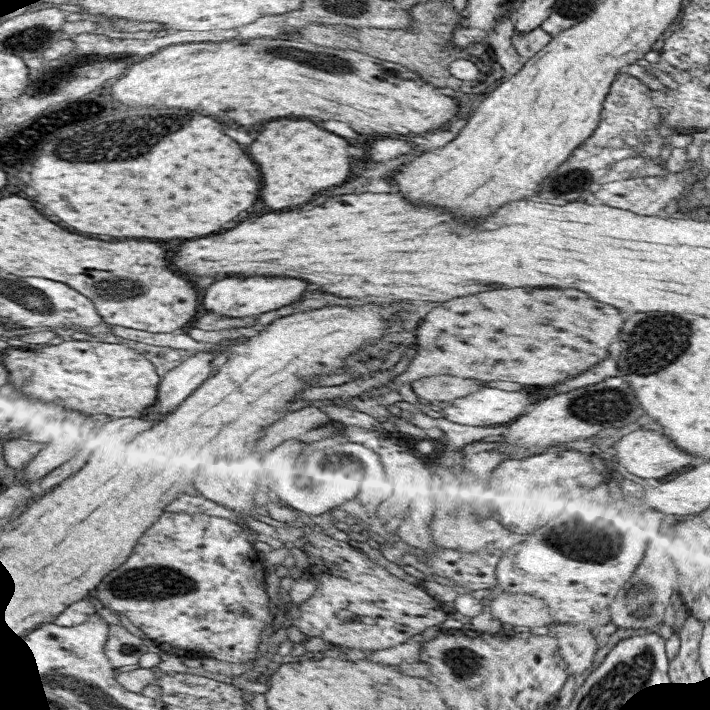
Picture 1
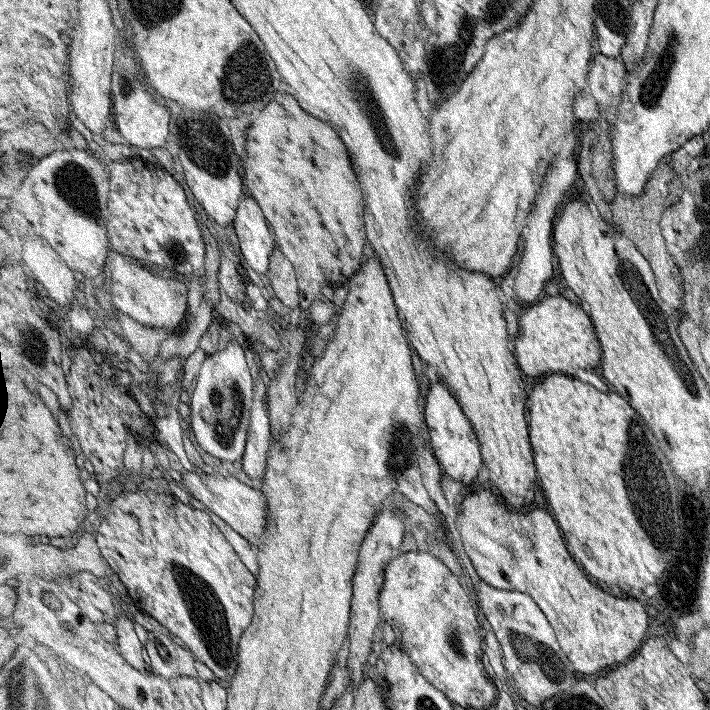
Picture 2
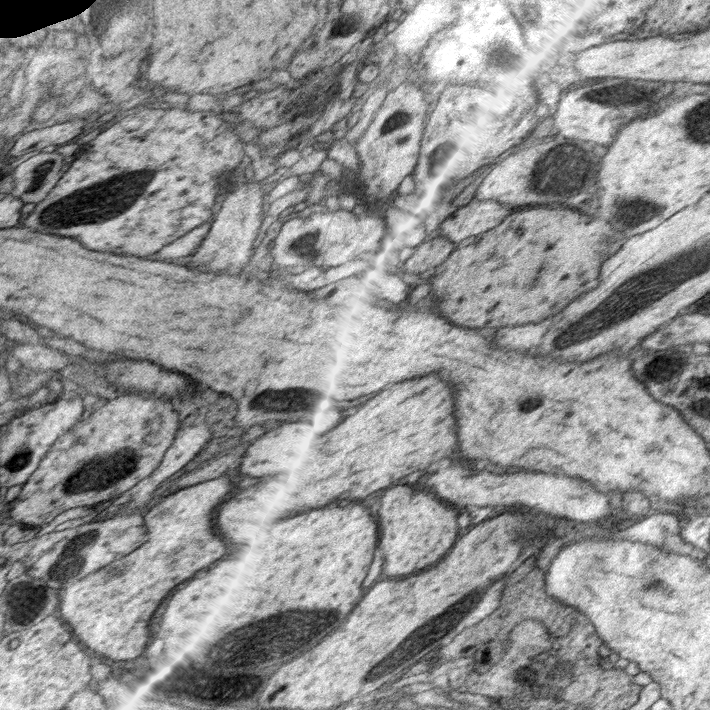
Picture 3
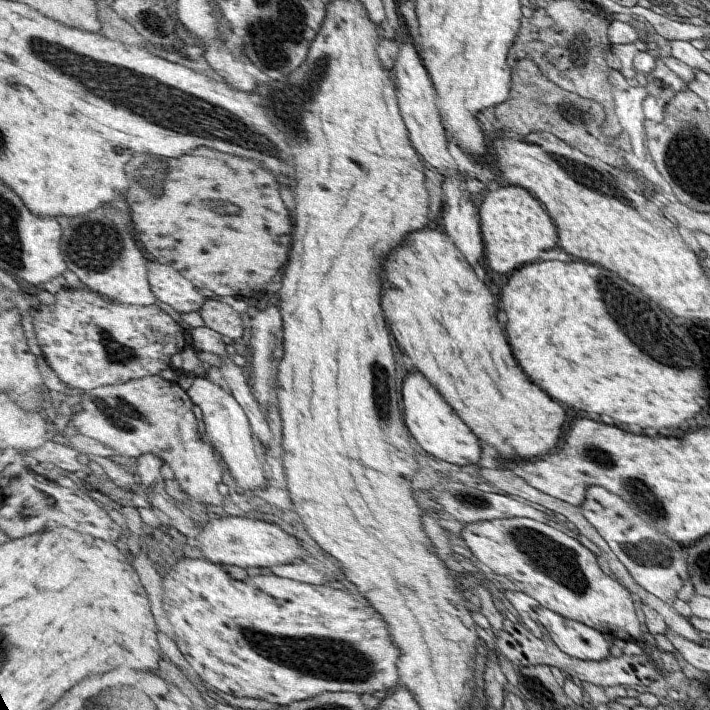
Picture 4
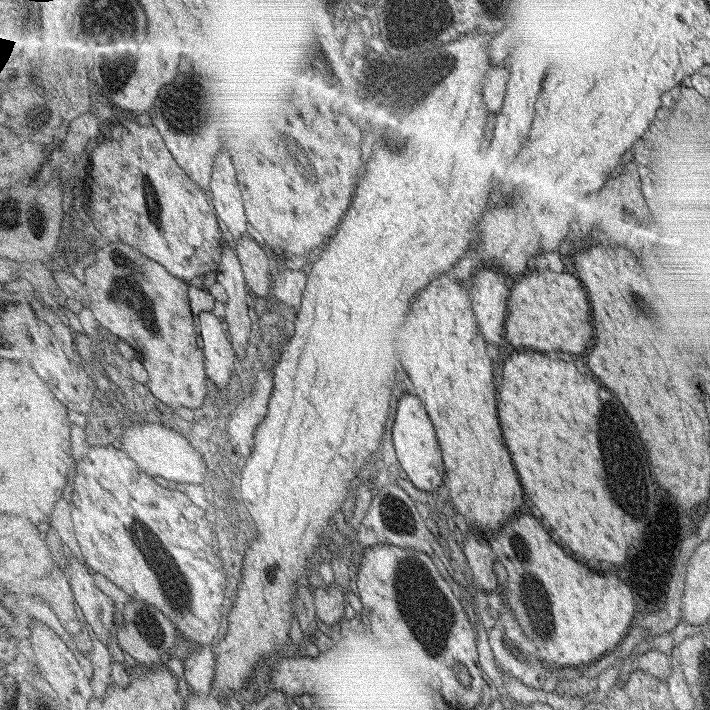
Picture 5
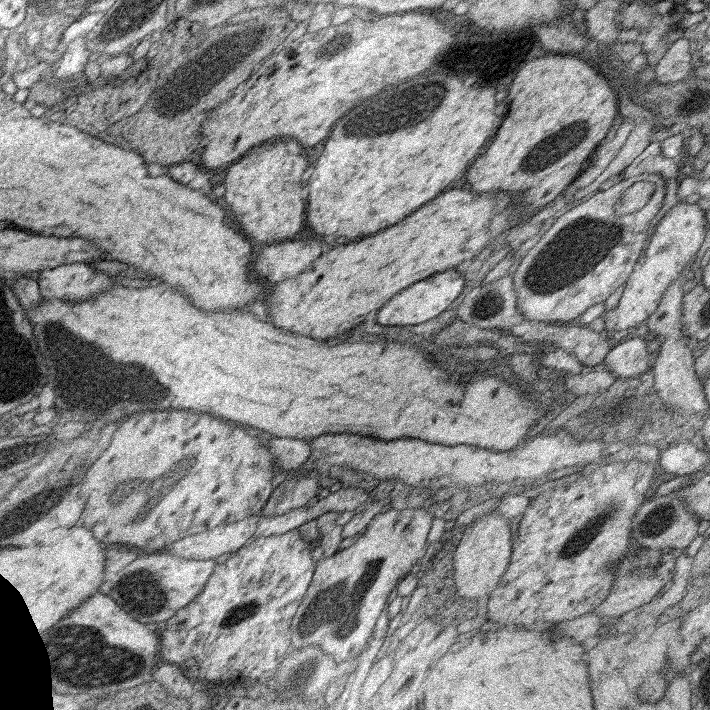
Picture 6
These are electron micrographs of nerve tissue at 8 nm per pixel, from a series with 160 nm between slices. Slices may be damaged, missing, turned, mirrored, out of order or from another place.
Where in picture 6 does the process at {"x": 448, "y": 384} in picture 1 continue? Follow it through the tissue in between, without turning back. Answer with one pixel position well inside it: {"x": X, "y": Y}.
{"x": 293, "y": 491}

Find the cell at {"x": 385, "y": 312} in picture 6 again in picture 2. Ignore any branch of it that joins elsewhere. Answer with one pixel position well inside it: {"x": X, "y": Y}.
{"x": 454, "y": 439}

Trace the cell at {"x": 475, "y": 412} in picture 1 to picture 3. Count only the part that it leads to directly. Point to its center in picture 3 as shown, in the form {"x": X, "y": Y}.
{"x": 473, "y": 220}

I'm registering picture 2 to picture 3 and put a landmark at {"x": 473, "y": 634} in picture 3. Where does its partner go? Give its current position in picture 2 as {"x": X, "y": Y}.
{"x": 660, "y": 281}

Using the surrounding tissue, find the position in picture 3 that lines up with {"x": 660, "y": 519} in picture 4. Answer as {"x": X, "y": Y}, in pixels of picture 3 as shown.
{"x": 98, "y": 568}

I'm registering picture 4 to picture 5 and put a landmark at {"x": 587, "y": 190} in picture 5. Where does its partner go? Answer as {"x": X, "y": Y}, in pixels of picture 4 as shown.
{"x": 491, "y": 103}

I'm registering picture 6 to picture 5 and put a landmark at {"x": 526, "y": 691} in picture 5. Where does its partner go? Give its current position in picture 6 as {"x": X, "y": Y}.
{"x": 648, "y": 117}

